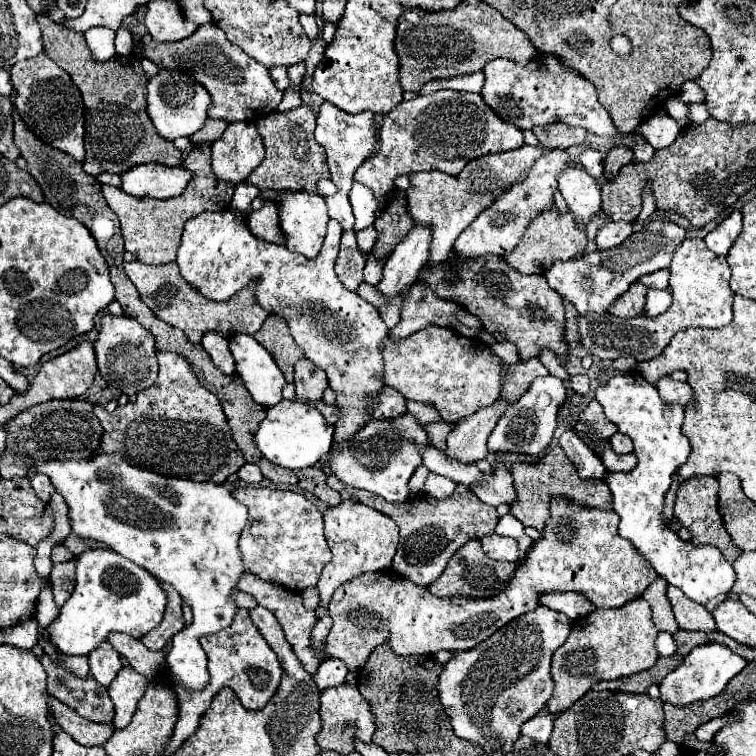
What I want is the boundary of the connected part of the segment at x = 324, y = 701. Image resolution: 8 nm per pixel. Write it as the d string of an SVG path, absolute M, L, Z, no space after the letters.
M348 683L322 691L322 695L320 695L320 719L322 719L322 729L316 737L320 751L334 751L340 755L352 753L354 751L352 741L360 739L364 743L370 743L372 735L376 731L374 729L376 717L374 717L374 713L370 713L370 703L360 695L356 685L348 685Z

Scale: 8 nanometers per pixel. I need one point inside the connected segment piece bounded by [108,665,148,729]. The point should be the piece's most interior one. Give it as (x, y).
(128, 687)

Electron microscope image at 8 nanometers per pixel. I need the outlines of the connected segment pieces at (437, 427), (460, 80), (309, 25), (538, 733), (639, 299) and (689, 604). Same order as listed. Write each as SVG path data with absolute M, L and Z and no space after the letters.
M430 423L430 425L426 425L424 429L426 429L426 433L428 433L430 443L432 443L436 449L444 451L444 447L446 447L446 435L448 435L448 431L450 431L450 423Z
M470 73L470 75L460 75L460 77L450 77L450 79L436 79L432 81L432 89L434 91L442 91L442 89L454 89L454 91L472 91L472 93L480 93L480 89L484 87L484 73Z
M300 15L300 23L302 23L304 31L308 33L308 37L310 37L312 41L316 41L318 35L320 35L320 29L318 29L318 25L316 25L316 19L314 19L314 17L308 17L308 15Z
M536 715L536 717L532 717L530 721L526 721L522 725L522 735L546 745L548 739L550 739L550 731L552 731L552 719L554 719L554 715L544 715L544 717Z
M636 281L636 285L632 285L632 289L628 289L628 293L624 293L624 297L616 299L616 303L612 305L612 309L608 309L608 313L616 315L616 317L626 317L626 319L642 315L646 291L648 291L648 287Z
M670 585L668 587L668 599L672 601L676 621L682 629L704 631L704 633L710 633L710 631L716 629L712 613L704 605L698 605L694 601L690 601L684 593L680 593L680 589Z

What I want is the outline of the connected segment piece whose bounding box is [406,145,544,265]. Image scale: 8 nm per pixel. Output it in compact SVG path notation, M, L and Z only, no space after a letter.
M522 145L520 149L514 151L484 155L478 161L468 163L458 175L448 175L442 171L412 173L410 189L406 191L410 215L414 223L428 225L432 229L432 247L426 265L442 263L450 255L458 235L478 217L478 213L490 207L492 201L504 191L508 191L514 183L522 181L528 175L528 169L542 153L544 153L542 147Z

